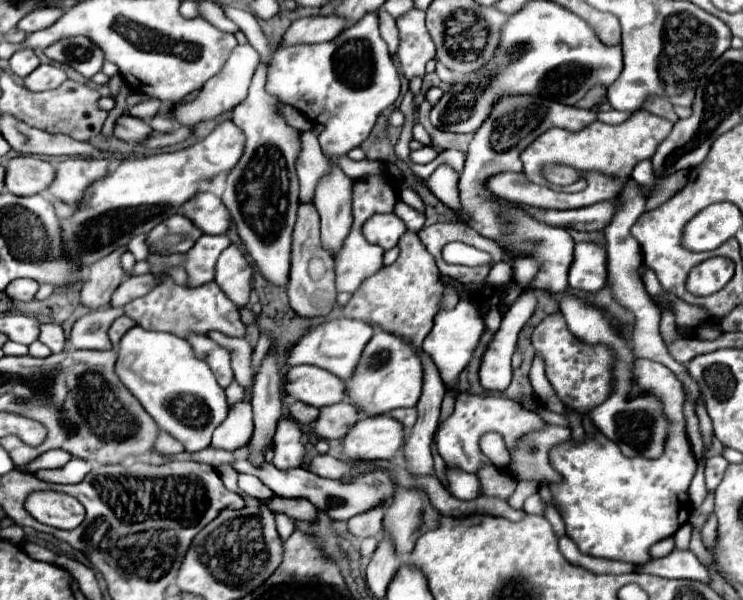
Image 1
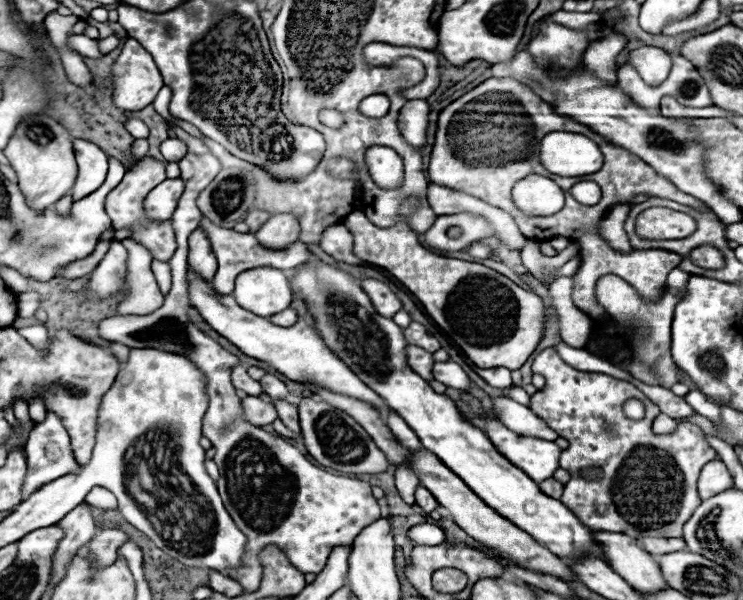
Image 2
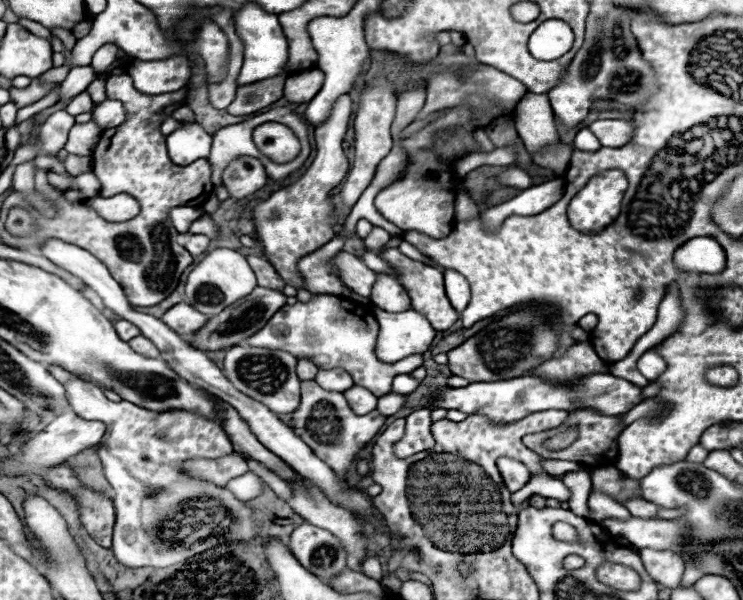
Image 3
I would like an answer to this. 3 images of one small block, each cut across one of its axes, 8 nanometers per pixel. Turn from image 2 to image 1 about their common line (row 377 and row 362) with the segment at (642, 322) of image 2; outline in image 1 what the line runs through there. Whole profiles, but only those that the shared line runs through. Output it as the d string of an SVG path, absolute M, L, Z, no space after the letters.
M634 180L626 182L626 186L622 188L622 206L616 210L616 214L612 216L610 220L610 226L606 226L604 234L606 234L606 252L608 252L608 282L610 282L610 290L612 290L612 296L616 302L620 302L620 306L628 308L634 316L636 316L636 328L634 328L634 334L630 338L630 348L634 352L636 358L648 358L648 360L654 360L654 362L660 362L664 366L668 366L676 376L678 380L682 382L682 386L686 388L690 400L694 404L698 404L698 398L700 398L700 390L698 390L698 384L690 378L688 370L684 368L684 364L676 362L666 346L664 346L664 340L658 332L658 322L660 322L660 312L658 308L654 306L654 302L648 298L648 292L644 290L644 284L638 275L637 269L643 262L642 250L638 248L636 240L632 238L630 234L630 228L632 224L638 220L638 216L642 214L644 210L644 194L640 192L638 184Z

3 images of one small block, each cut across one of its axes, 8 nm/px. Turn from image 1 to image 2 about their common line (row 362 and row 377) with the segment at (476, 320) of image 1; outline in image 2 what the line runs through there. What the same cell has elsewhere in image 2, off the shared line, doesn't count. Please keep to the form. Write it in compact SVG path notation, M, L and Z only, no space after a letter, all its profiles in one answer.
M452 360L448 362L436 362L434 364L434 380L450 386L450 388L458 388L458 390L466 390L470 384L470 378L466 376L466 372Z

